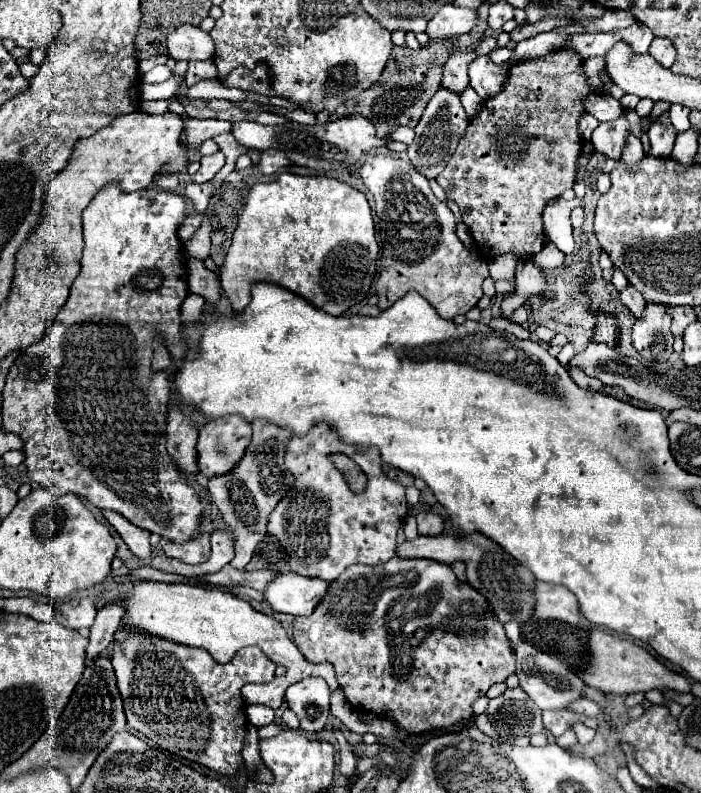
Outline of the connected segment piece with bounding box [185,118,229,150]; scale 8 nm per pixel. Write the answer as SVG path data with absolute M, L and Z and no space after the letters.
M213 118L189 120L189 124L185 126L185 132L187 132L187 146L189 150L193 150L193 148L199 148L199 144L205 142L207 138L221 132L229 132L229 122L213 120Z

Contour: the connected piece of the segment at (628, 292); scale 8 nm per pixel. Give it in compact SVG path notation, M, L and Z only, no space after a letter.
M627 284L627 288L623 288L623 290L619 290L619 300L629 308L629 312L633 314L633 316L641 316L643 314L643 308L645 308L645 300L643 300L643 296L631 286L631 284Z

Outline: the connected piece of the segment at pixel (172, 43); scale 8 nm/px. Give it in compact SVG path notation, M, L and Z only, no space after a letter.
M183 24L167 36L169 56L173 60L209 60L213 58L215 44L207 32L199 26Z

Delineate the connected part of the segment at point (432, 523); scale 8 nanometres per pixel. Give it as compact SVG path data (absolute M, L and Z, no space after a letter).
M419 512L417 524L419 524L419 534L423 536L437 536L443 532L443 520L433 512Z

